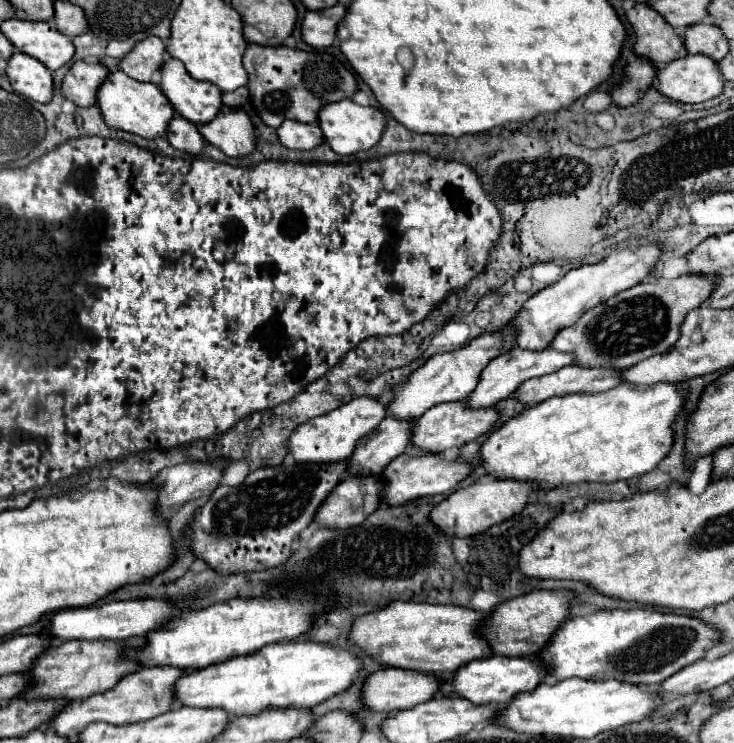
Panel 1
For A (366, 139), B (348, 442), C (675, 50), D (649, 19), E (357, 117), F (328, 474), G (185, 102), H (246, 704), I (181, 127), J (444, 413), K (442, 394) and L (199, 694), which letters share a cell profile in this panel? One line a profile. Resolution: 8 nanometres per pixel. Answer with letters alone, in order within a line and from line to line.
A E
B
C D
F
G
H L
I
J
K

